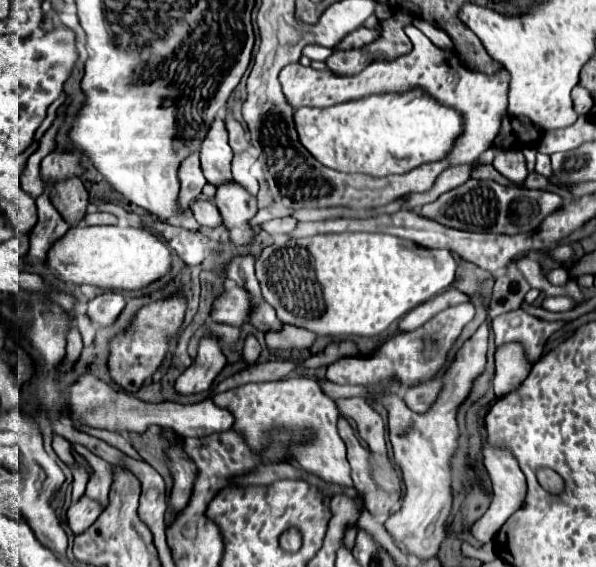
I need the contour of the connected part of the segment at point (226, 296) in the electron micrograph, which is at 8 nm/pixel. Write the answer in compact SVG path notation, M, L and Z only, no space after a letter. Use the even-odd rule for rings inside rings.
M227 284L225 290L213 300L209 318L219 324L241 326L243 322L247 322L249 310L251 310L249 294L235 284Z

